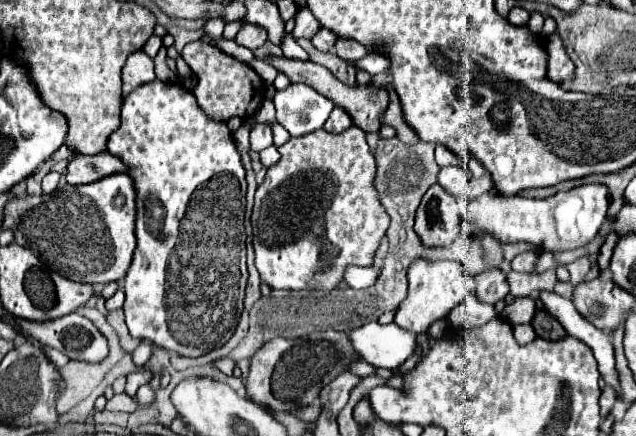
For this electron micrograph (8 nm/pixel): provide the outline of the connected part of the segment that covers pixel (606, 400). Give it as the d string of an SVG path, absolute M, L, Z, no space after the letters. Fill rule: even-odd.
M605 386L603 394L601 394L601 400L599 400L599 404L601 404L601 416L603 416L603 418L609 414L609 410L611 410L613 404L615 404L615 400L617 400L617 392L615 392L611 386Z

